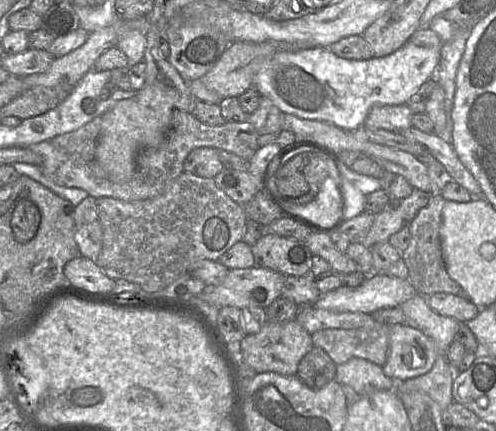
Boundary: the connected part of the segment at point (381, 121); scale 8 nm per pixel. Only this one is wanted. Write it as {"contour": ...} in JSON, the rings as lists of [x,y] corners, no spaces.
{"contour":[[[406,104],[376,105],[369,111],[364,125],[369,130],[404,130],[412,127],[413,114]]]}

